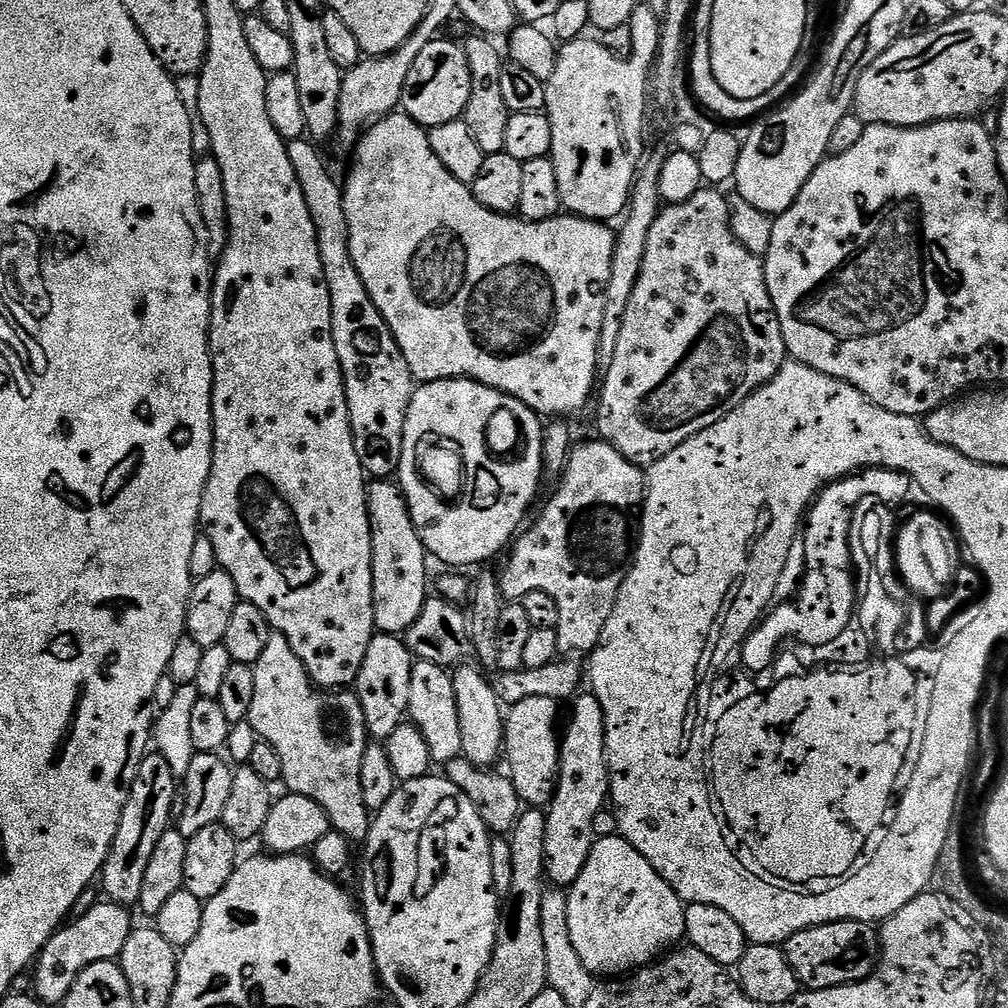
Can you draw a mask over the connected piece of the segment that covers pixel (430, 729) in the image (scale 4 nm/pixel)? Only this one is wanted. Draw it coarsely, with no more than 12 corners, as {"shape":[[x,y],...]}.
{"shape":[[416,660],[408,716],[433,765],[461,759],[452,672]]}

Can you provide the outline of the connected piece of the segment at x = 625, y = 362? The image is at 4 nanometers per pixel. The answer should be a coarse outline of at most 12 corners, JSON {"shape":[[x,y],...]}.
{"shape":[[661,207],[598,392],[651,466],[780,373],[764,261]]}

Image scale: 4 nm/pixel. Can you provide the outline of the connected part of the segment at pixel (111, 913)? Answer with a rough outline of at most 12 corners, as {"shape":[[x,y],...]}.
{"shape":[[105,902],[65,923],[34,961],[41,1005],[63,1005],[78,974],[116,960],[134,921]]}

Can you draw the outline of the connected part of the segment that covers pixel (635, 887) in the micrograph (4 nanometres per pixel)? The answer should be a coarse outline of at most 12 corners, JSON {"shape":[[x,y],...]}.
{"shape":[[619,834],[567,893],[570,942],[620,978],[685,939],[685,902]]}

